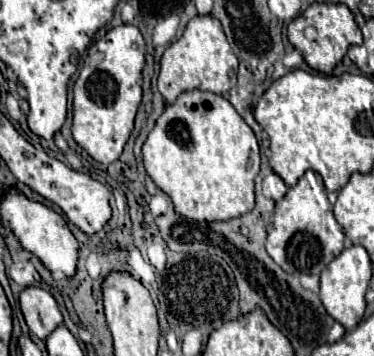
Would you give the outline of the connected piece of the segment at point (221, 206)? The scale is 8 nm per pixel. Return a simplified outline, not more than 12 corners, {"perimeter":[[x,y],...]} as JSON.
{"perimeter":[[186,90],[142,144],[192,220],[254,208],[260,146],[220,94]]}

